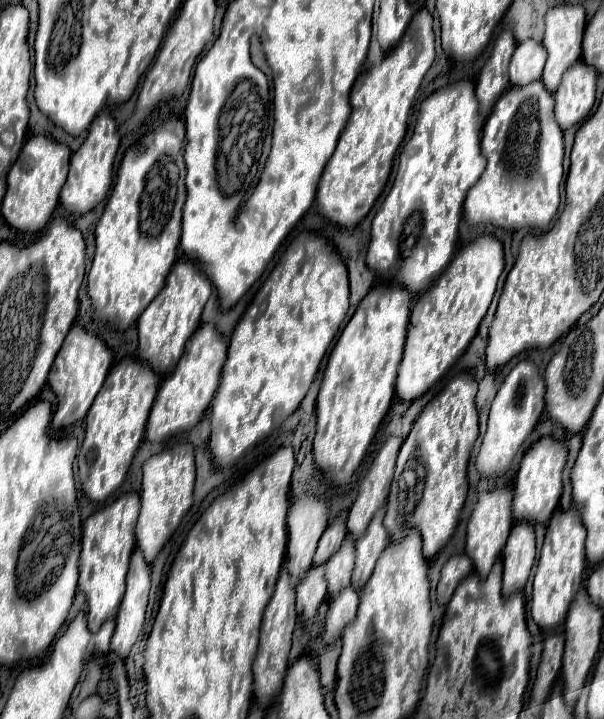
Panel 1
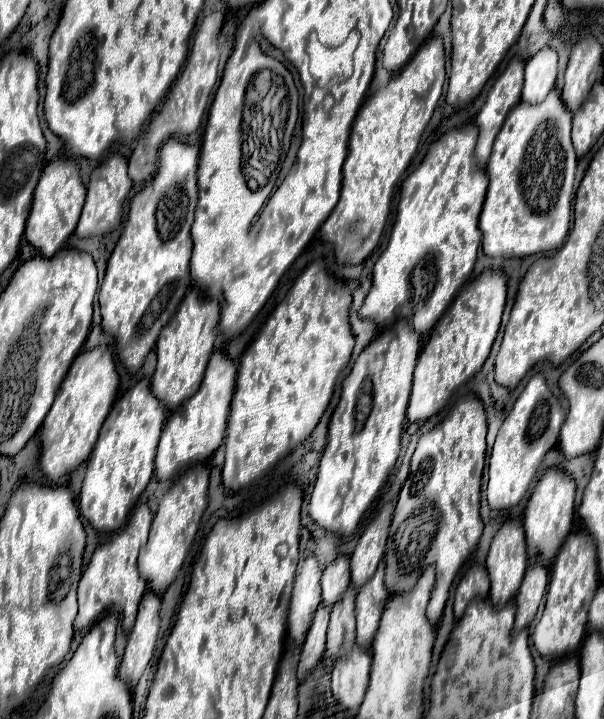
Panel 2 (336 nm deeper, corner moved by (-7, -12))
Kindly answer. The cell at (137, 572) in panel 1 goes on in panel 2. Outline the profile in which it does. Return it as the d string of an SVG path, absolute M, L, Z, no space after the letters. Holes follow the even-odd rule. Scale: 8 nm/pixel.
M156 592L144 594L140 608L138 608L136 624L128 636L126 652L120 662L120 678L130 688L136 686L138 678L142 676L144 668L148 666L148 662L152 658L158 630L160 630L158 612L160 612L160 596Z

